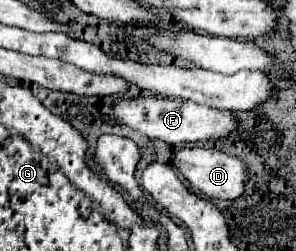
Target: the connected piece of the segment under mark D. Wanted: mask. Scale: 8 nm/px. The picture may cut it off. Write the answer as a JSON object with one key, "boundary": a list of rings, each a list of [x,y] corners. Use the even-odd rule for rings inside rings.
{"boundary":[[[183,147],[177,151],[177,167],[189,185],[207,199],[237,199],[245,191],[247,165],[223,151],[203,147]]]}

